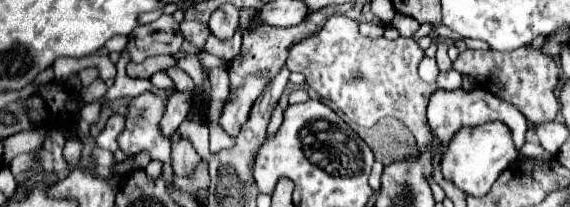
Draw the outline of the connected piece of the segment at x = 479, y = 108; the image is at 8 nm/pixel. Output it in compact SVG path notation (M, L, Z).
M487 89L435 91L431 95L429 107L427 107L427 119L429 119L429 125L435 133L435 137L443 145L447 145L461 127L479 127L487 121L503 121L511 129L517 149L521 149L521 145L525 143L525 133L527 133L527 119L523 117L523 113L515 105L499 99L497 95L491 95L491 91L487 91Z

